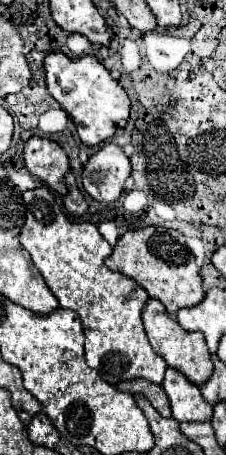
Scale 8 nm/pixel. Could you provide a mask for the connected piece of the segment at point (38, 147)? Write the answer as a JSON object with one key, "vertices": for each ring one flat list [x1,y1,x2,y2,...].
{"vertices":[[32,136,24,146,24,160,30,174,54,190,64,182,64,174,70,170,70,162,62,146,48,138]]}

